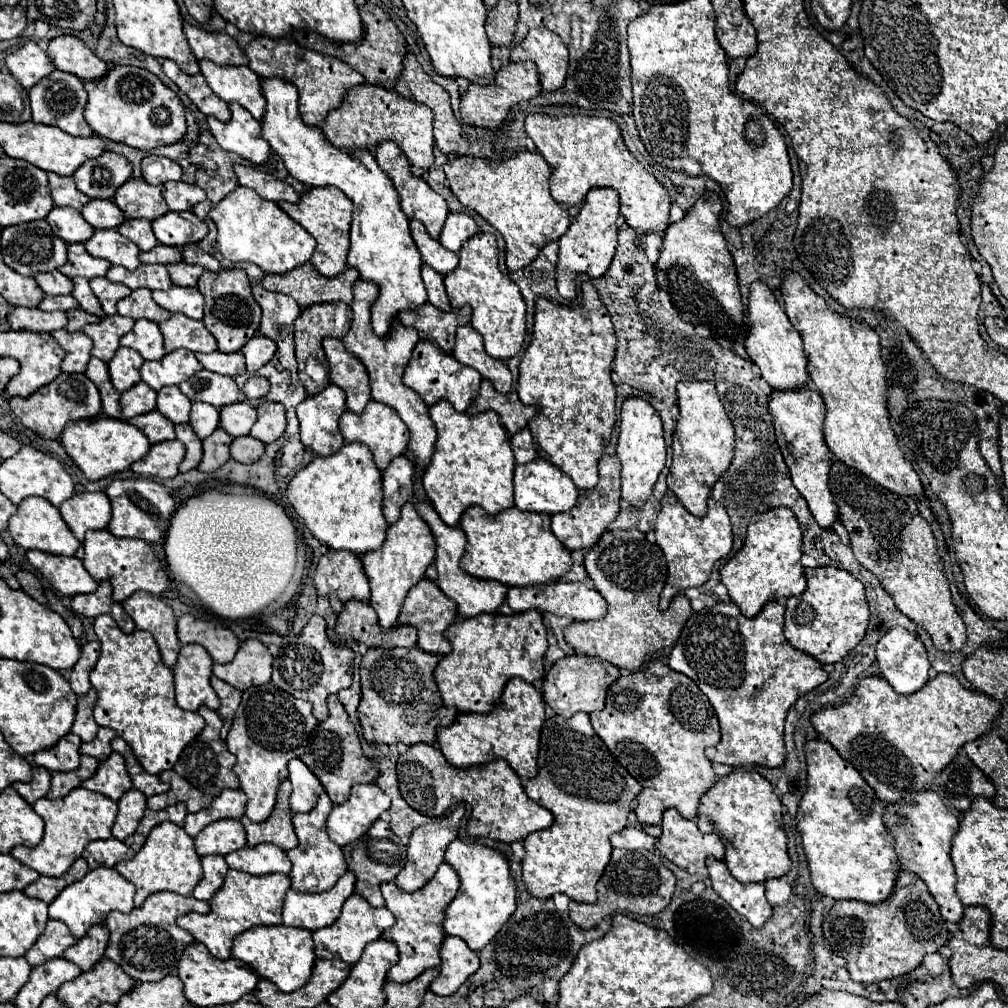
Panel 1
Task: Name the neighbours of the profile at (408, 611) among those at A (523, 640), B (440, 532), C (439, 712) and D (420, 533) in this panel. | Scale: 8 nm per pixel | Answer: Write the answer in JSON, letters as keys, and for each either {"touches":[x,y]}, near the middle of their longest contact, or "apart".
{"A":{"touches":[448,639]},"B":{"touches":[448,597]},"C":{"touches":[428,651]},"D":{"touches":[405,598]}}

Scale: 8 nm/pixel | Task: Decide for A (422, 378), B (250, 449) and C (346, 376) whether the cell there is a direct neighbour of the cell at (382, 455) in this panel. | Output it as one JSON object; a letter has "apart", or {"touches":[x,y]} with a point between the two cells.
{"A":"apart","B":"apart","C":{"touches":[361,412]}}

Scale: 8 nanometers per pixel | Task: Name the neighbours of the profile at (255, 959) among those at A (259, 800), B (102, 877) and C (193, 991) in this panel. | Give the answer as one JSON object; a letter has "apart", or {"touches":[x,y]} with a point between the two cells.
{"A":"apart","B":"apart","C":{"touches":[247,965]}}

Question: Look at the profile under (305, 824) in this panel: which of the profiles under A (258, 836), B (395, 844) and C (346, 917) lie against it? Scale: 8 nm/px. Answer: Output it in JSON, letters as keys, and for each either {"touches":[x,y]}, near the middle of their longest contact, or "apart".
{"A":{"touches":[295,834]},"B":{"touches":[345,862]},"C":"apart"}

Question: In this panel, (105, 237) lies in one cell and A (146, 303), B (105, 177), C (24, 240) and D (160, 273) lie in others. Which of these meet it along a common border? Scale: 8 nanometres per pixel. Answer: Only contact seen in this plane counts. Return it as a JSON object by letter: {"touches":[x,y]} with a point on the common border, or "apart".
{"A":"apart","B":"apart","C":"apart","D":{"touches":[126,267]}}

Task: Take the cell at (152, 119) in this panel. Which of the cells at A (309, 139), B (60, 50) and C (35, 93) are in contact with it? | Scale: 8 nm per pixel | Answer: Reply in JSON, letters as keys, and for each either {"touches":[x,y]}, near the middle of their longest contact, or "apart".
{"A":"apart","B":{"touches":[96,79]},"C":{"touches":[84,107]}}

